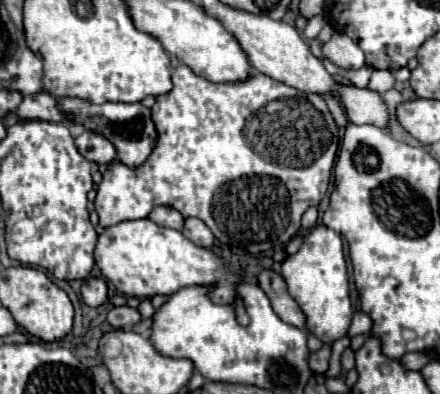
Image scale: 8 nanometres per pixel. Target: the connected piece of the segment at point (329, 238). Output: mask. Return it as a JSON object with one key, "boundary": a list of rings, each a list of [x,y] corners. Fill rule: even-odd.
{"boundary":[[[315,225],[303,239],[301,249],[287,257],[281,267],[281,275],[289,287],[289,295],[299,303],[307,317],[307,329],[317,335],[323,343],[333,343],[345,337],[351,325],[351,299],[347,267],[343,257],[341,235],[325,225]]]}

